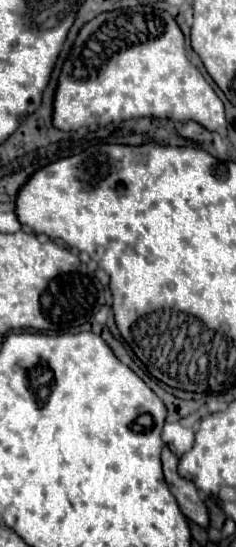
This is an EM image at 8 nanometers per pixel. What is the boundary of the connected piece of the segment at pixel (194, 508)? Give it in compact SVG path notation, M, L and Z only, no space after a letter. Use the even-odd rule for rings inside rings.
M163 445L161 461L163 461L165 481L167 481L167 485L169 485L169 491L175 495L175 499L177 499L177 503L179 503L179 507L181 507L181 513L183 513L185 517L189 517L191 521L199 523L201 527L207 527L207 523L209 523L207 507L205 507L205 503L199 499L197 487L195 487L191 481L179 477L179 473L177 473L177 463L179 463L179 459L177 459L177 455L175 455L167 445Z

